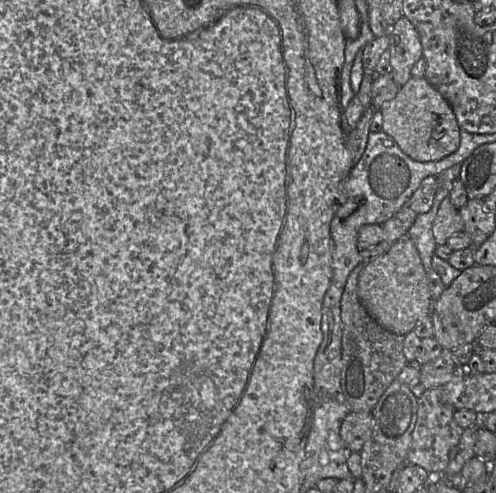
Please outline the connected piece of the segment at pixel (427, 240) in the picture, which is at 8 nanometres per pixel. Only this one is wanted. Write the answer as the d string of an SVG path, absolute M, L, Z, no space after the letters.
M439 187L434 196L430 209L416 217L414 223L409 228L407 236L417 247L425 271L432 269L432 256L437 244L433 235L433 223L436 217L437 208L442 200L449 195L449 190Z

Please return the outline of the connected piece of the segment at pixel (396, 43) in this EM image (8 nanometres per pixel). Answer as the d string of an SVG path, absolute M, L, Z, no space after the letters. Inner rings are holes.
M404 15L391 27L389 35L391 74L399 87L412 77L411 70L423 57L419 33Z

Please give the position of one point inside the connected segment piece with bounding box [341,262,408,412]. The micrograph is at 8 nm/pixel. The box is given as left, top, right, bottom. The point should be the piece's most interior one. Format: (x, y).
(372, 357)

